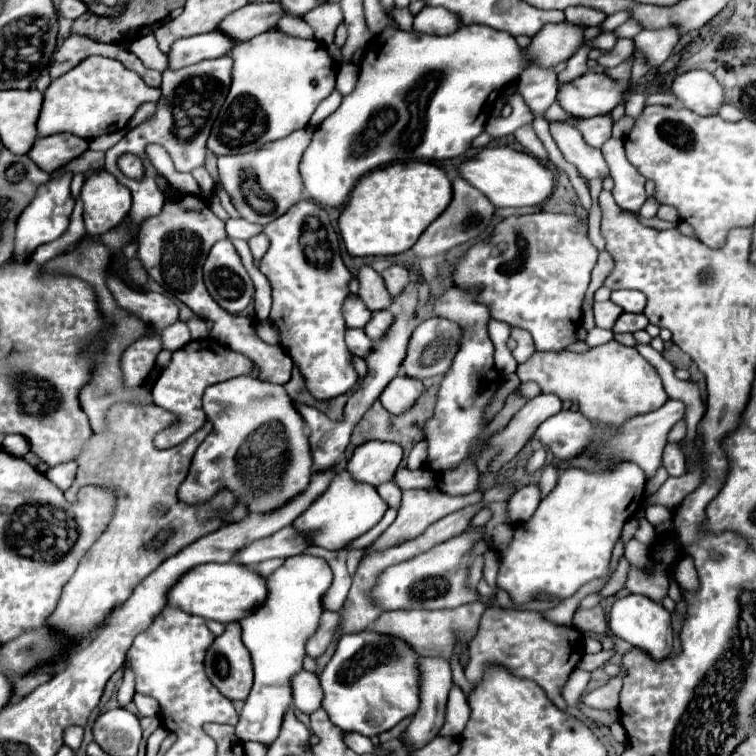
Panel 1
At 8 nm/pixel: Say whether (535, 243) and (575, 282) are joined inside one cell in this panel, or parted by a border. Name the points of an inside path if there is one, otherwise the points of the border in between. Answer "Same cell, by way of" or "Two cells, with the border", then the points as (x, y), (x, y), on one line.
Same cell, by way of (551, 265)

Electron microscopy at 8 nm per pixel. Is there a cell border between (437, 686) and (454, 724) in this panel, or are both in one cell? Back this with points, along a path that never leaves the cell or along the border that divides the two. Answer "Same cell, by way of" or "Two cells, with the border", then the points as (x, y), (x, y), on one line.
Two cells, with the border (439, 735), (440, 728), (442, 727), (442, 724), (445, 720), (445, 711), (448, 696), (451, 687), (453, 686), (453, 683)

